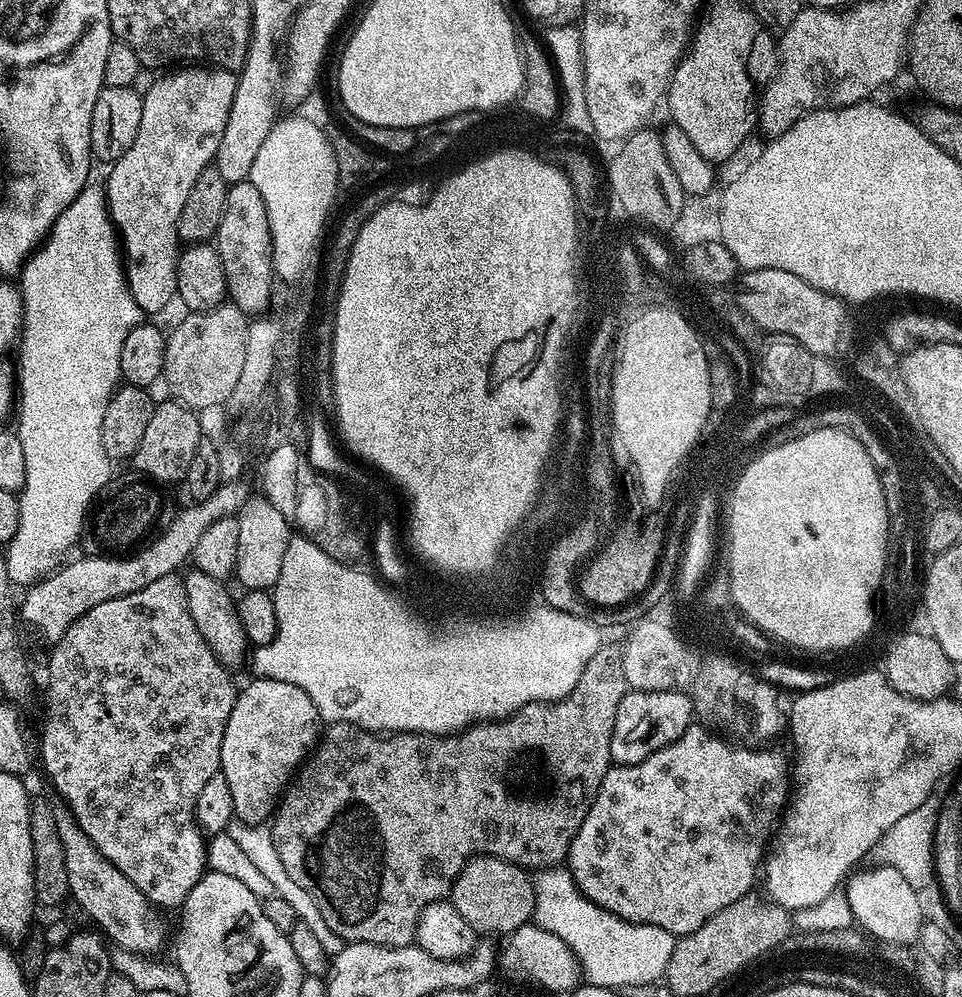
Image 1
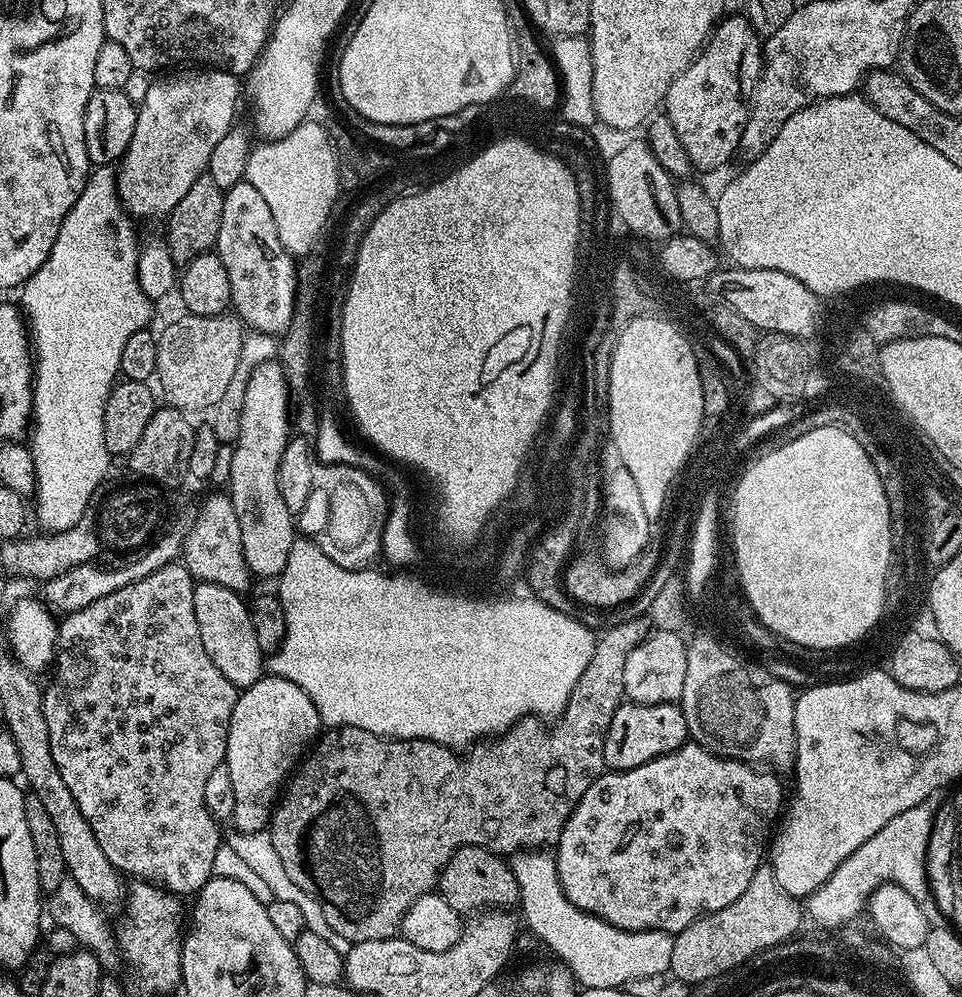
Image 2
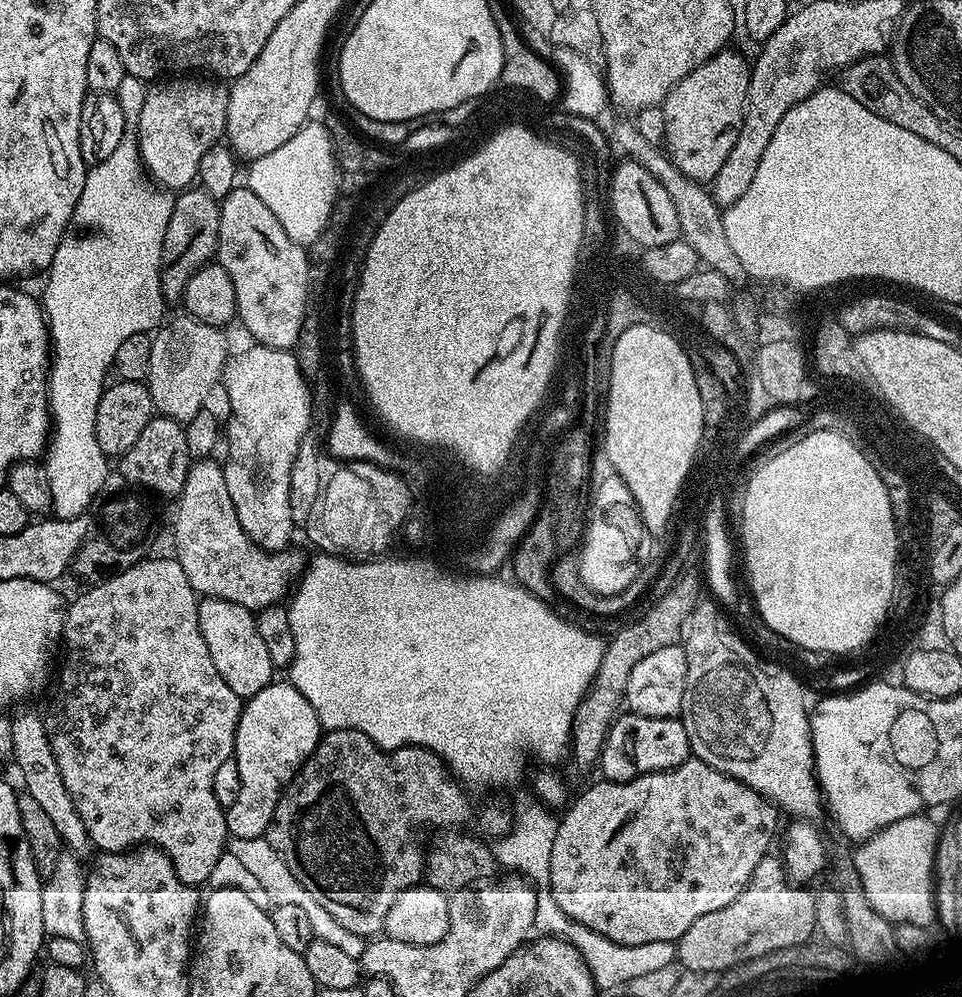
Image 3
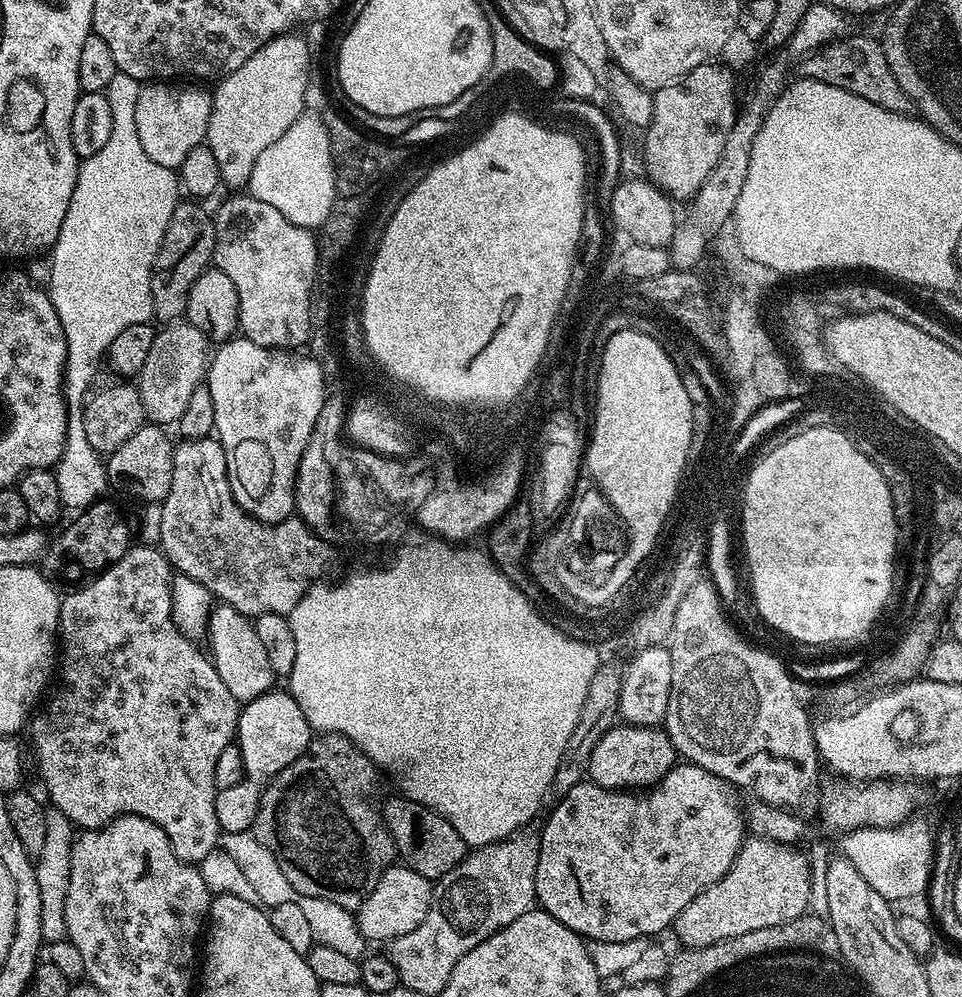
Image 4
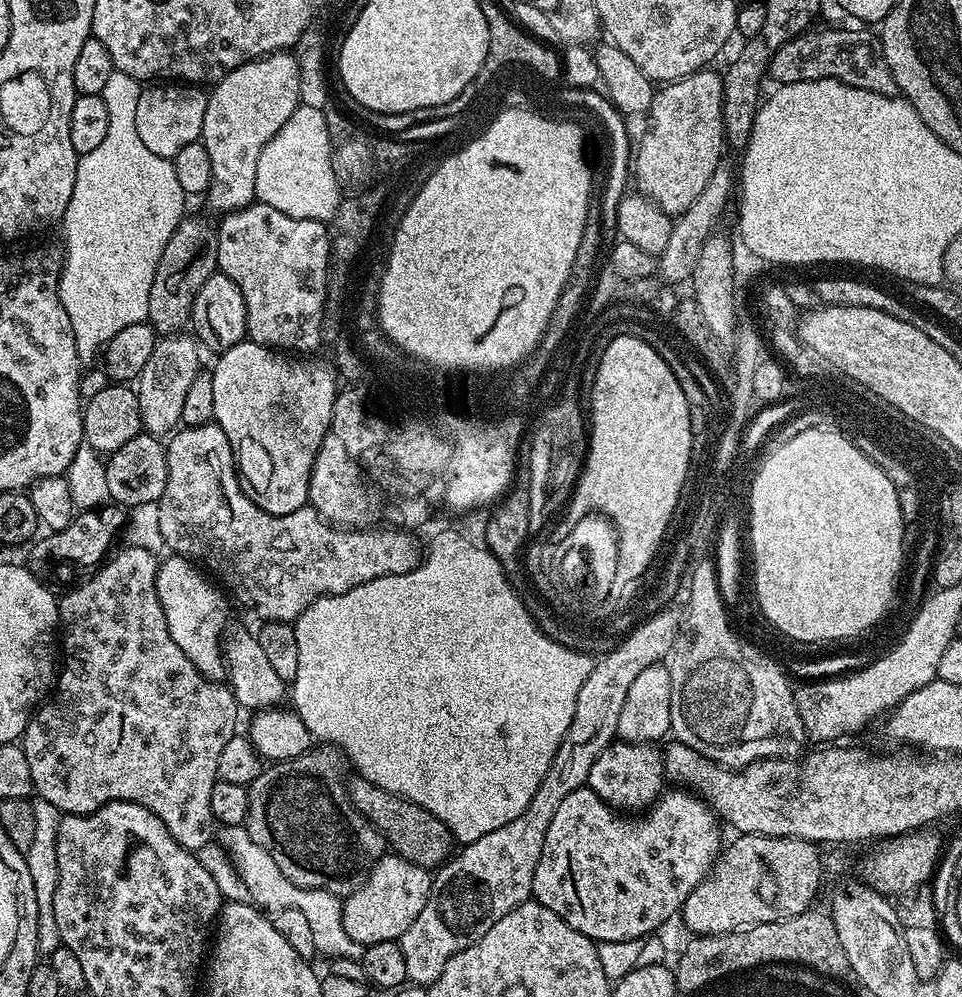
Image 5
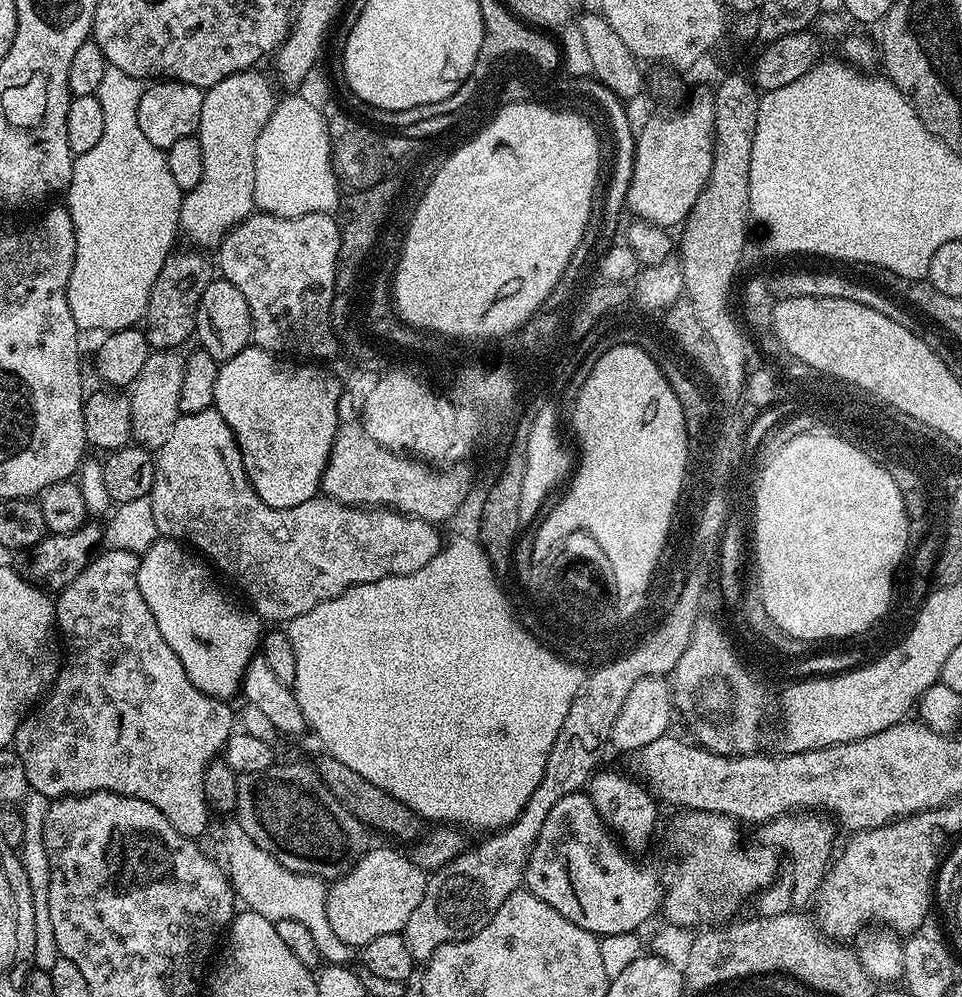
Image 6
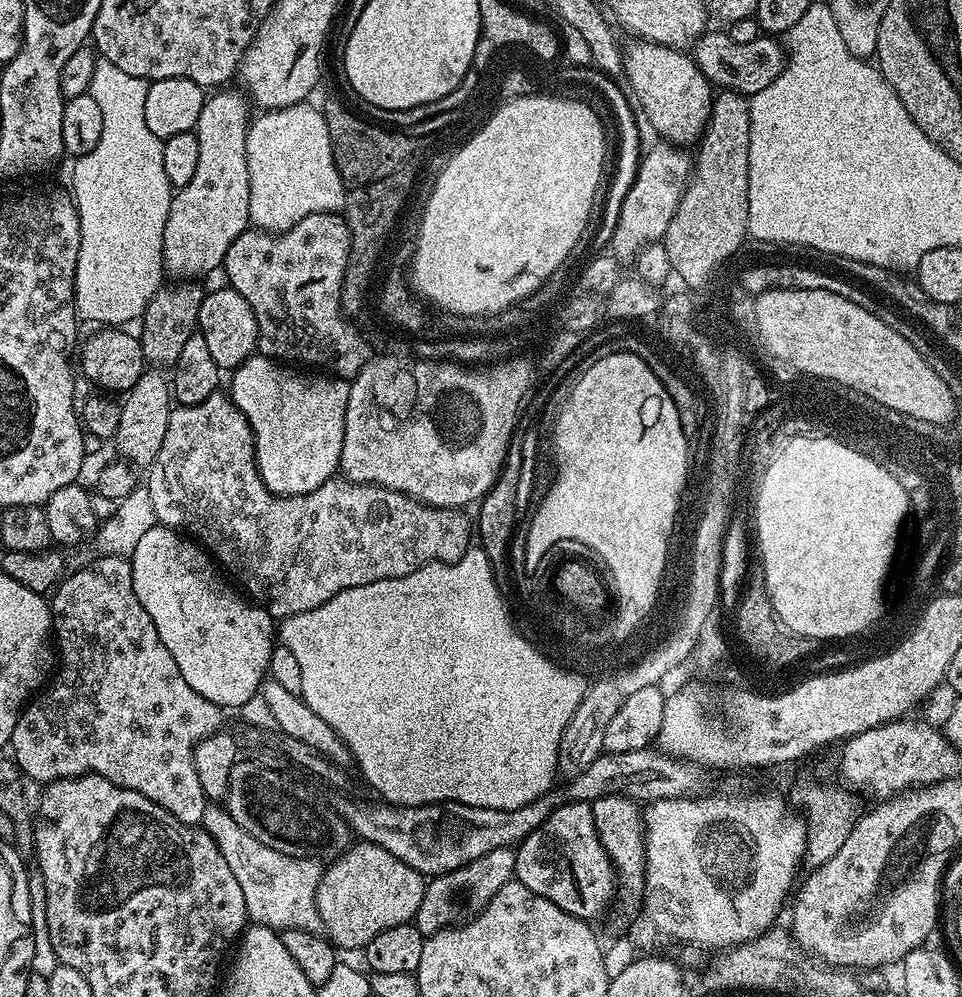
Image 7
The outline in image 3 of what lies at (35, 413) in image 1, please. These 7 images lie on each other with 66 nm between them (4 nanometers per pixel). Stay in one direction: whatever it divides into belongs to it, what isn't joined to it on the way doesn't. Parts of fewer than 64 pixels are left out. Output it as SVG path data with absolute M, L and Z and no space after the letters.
M126 134L106 162L98 162L87 169L82 198L78 198L70 231L62 238L52 264L46 270L48 281L44 284L42 307L50 337L48 407L52 425L43 466L52 495L51 511L59 519L69 520L85 515L108 476L110 460L102 446L98 446L94 422L118 346L122 346L130 334L151 333L159 329L165 319L166 301L160 293L160 270L173 199L171 191L157 186L146 175L144 163L140 161L140 141L135 135Z

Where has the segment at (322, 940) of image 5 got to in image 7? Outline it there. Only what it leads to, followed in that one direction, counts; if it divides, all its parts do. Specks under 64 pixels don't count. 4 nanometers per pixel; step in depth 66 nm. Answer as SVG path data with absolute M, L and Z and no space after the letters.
M224 806L205 807L202 827L214 838L218 850L222 850L222 858L226 858L230 870L234 870L234 878L238 878L238 886L242 886L242 898L246 898L246 910L252 924L261 924L280 932L286 930L306 930L317 934L324 932L324 923L316 905L316 891L322 871L321 861L306 856L287 856L278 850L270 850L270 846L262 846L258 838L250 838L250 834L246 834L246 830L242 830L238 822L230 818L228 809Z

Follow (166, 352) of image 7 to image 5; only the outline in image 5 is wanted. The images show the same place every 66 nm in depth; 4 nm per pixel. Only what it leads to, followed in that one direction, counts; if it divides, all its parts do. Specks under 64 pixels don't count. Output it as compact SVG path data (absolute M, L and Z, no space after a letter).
M192 214L185 215L180 225L172 232L166 250L156 267L154 282L150 282L150 302L147 323L157 334L176 334L192 318L192 303L198 298L198 290L206 283L206 278L216 271L216 228Z

